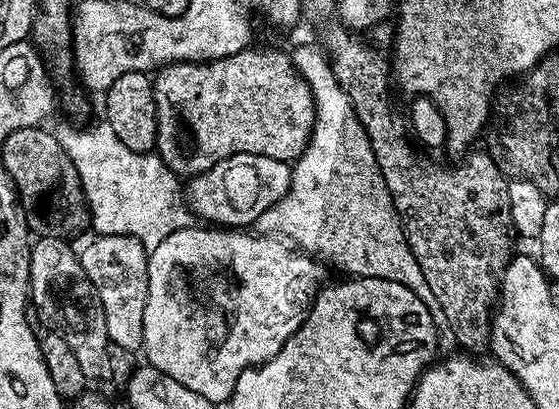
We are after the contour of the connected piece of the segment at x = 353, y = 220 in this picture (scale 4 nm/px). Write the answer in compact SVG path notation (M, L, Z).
M318 43L299 44L295 49L290 49L289 55L295 71L301 74L301 78L307 83L307 89L311 91L311 101L315 107L315 121L311 127L311 136L307 140L305 150L293 162L291 169L291 189L285 194L285 198L281 198L269 210L265 210L265 214L261 214L261 218L257 218L253 225L254 231L260 236L274 236L282 238L284 241L290 242L294 247L304 251L309 256L318 258L320 261L326 262L328 265L336 264L341 271L347 272L348 277L362 278L381 278L389 282L397 282L401 286L405 286L409 290L413 290L413 294L417 294L417 298L421 298L421 302L425 302L425 306L429 310L429 314L434 318L436 325L446 325L445 310L441 310L441 306L437 302L437 298L433 298L433 290L429 290L429 282L425 282L425 274L421 274L421 266L417 266L417 258L413 258L411 247L407 241L407 236L403 232L403 223L399 220L399 215L395 213L393 206L393 198L389 194L389 190L385 186L385 178L381 174L381 170L377 166L377 158L373 154L373 146L369 142L369 138L365 134L365 126L361 126L361 122L357 118L357 114L353 110L353 106L349 102L349 98L345 94L345 90L337 82L337 78L331 69L331 61L322 47Z

